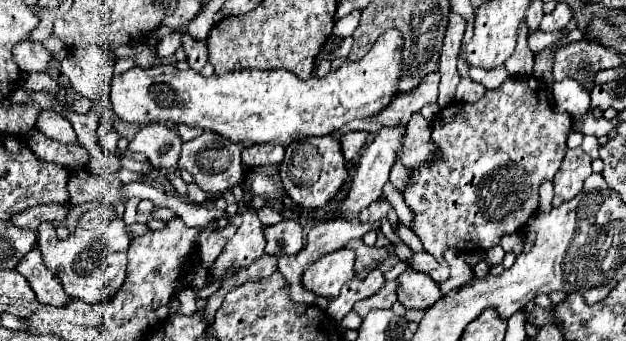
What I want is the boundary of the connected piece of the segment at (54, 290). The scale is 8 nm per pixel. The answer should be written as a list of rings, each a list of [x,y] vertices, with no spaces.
[[[32,249],[16,267],[18,273],[22,273],[30,287],[34,289],[36,297],[40,303],[44,305],[54,305],[54,307],[64,307],[68,305],[72,299],[64,293],[62,283],[58,281],[58,277],[44,265],[42,257],[40,257],[40,249]]]

